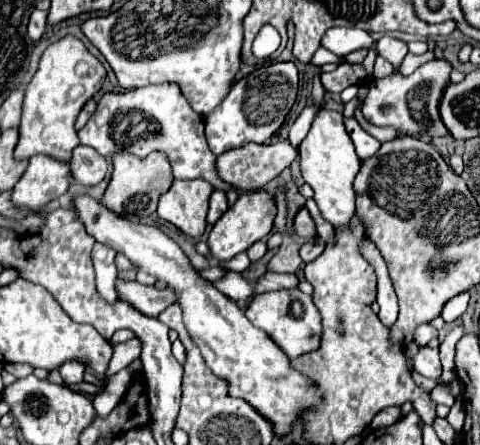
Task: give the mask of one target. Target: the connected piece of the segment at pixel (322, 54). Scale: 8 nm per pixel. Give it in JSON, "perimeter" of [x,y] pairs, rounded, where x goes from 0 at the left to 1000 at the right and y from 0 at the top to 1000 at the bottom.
{"perimeter":[[[667,106],[658,119],[654,119],[654,128],[650,128],[650,146],[663,146],[663,151],[671,151],[675,142],[713,142],[717,133],[713,128],[704,128],[704,124],[692,124],[692,115],[679,115],[675,106]]]}

